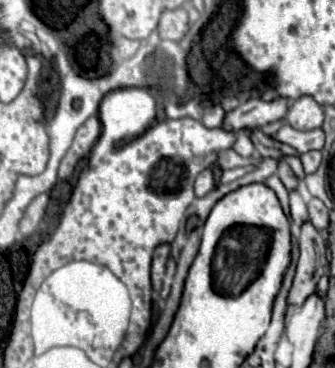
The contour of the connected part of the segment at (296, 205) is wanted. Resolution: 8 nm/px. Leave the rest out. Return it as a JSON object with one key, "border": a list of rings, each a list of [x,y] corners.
{"border":[[[290,192],[290,216],[292,216],[292,222],[294,222],[298,228],[308,220],[306,204],[304,204],[304,200],[300,198],[298,192]]]}

